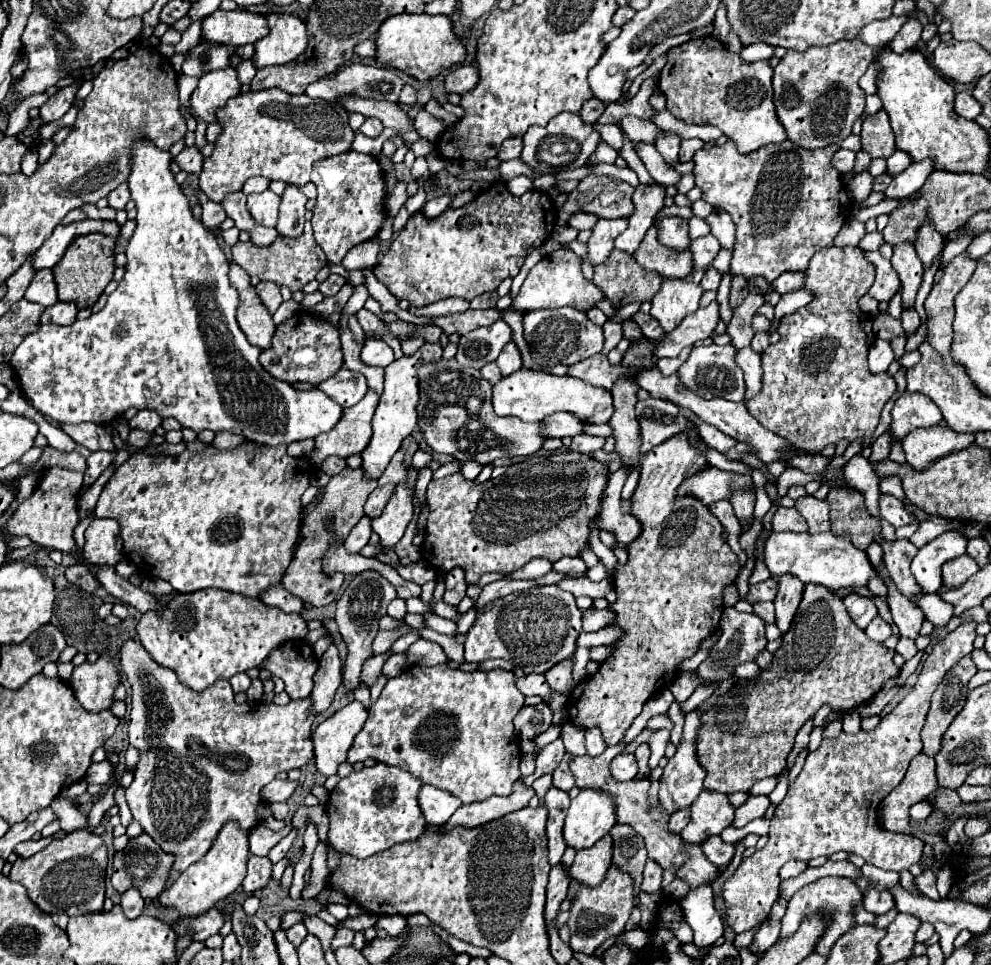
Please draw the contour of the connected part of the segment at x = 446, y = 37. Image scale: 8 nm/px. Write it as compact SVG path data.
M399 14L387 18L377 32L377 60L385 66L399 68L417 80L431 80L441 74L441 70L449 70L459 66L465 60L465 46L461 38L453 32L453 22L449 16L437 14Z

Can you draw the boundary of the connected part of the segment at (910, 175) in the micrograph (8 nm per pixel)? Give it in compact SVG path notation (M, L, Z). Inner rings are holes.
M931 158L913 162L907 170L903 170L899 176L893 178L889 188L885 190L885 196L897 198L897 200L911 196L913 192L917 192L925 184L925 180L933 172L933 168L935 168L935 160L931 160Z

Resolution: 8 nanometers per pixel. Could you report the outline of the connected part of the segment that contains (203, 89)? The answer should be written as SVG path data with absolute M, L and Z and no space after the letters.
M225 68L225 70L215 70L211 74L205 74L199 78L199 84L191 94L191 110L203 122L213 124L217 122L215 118L217 110L227 106L227 100L237 96L239 90L241 84L237 80L235 68Z

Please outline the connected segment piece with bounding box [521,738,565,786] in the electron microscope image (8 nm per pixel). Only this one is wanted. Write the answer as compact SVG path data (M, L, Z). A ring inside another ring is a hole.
M557 738L553 744L547 744L547 746L537 754L535 774L533 774L533 776L527 776L527 778L521 778L523 784L531 786L535 778L539 778L539 776L543 776L543 774L551 774L551 772L557 768L557 764L561 762L563 754L565 754L565 752L563 752L563 742L561 742L559 738Z

